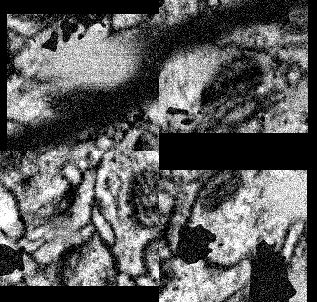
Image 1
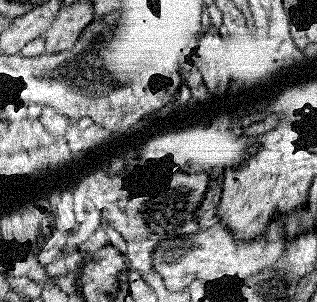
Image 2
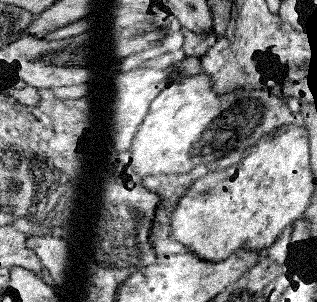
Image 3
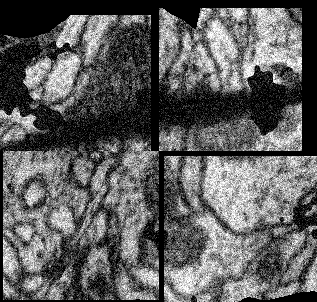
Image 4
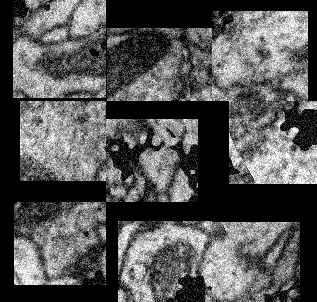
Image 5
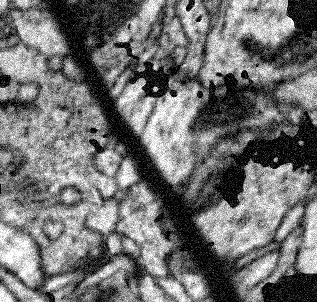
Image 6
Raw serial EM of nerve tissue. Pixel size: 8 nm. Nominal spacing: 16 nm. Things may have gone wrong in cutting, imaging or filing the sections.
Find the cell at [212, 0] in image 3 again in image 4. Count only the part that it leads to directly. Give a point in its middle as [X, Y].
[240, 32]

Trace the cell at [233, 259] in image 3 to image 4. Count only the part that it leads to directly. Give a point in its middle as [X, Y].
[213, 248]

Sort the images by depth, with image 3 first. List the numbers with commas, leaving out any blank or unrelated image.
3, 5, 1, 2, 6, 4

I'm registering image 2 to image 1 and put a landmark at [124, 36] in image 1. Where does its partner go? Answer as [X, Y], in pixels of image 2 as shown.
[106, 20]

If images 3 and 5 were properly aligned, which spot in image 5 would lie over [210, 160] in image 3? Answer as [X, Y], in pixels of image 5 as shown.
[246, 120]

